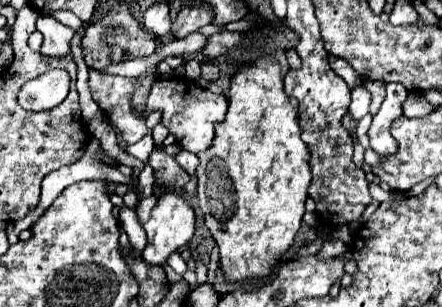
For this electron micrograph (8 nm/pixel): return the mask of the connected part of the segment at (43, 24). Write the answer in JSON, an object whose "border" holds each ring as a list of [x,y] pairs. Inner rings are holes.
{"border":[[[39,16],[37,30],[43,34],[43,48],[41,48],[41,52],[45,56],[61,58],[61,56],[71,52],[69,42],[71,42],[71,38],[75,34],[73,28],[63,26],[61,22],[57,22],[51,16]]]}

